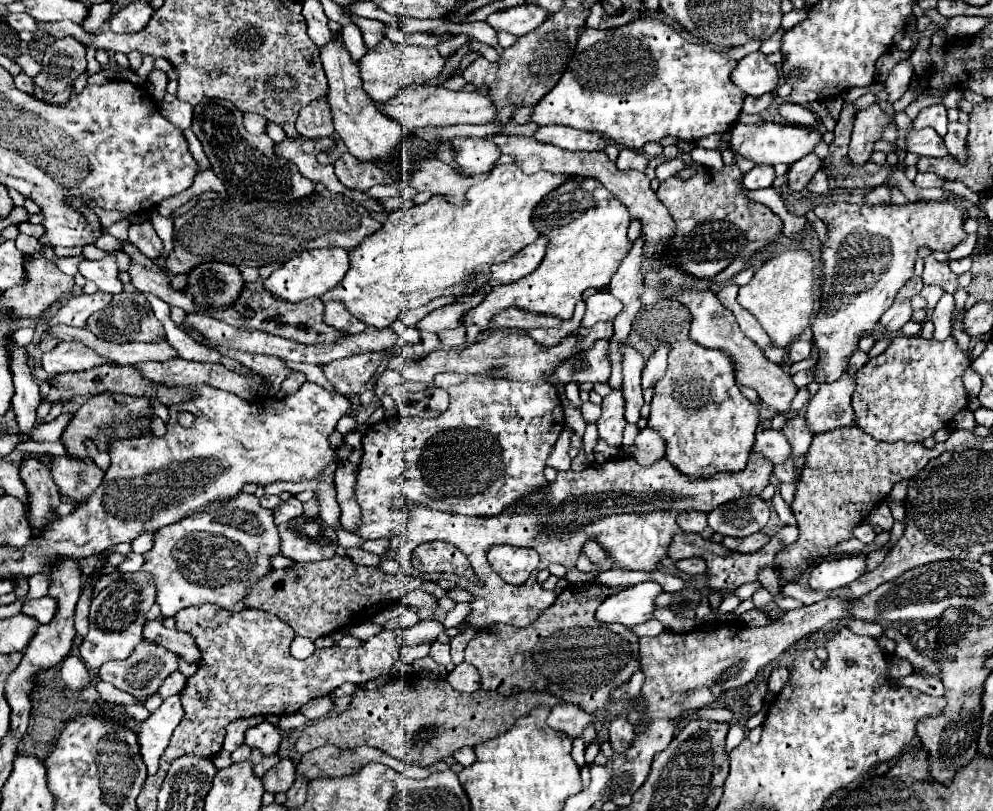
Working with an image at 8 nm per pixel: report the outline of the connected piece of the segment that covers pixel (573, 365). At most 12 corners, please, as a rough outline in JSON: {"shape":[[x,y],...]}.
{"shape":[[597,340],[557,366],[559,382],[607,382],[609,342]]}

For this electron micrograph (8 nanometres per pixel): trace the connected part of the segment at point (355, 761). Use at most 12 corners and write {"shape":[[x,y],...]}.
{"shape":[[325,745],[303,755],[297,770],[309,780],[351,774],[367,762],[397,772],[402,761],[379,748]]}

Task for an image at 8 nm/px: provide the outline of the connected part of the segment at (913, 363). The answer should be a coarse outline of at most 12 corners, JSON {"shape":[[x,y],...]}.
{"shape":[[895,336],[855,374],[855,426],[923,442],[969,396],[969,356]]}

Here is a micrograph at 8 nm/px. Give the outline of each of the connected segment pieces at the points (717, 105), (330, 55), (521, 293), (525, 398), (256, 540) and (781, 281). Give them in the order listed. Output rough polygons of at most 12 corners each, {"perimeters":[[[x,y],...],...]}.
{"perimeters":[[[647,14],[585,28],[529,122],[641,150],[737,124],[737,60]],[[341,32],[321,48],[333,124],[359,162],[391,160],[405,128],[363,90]],[[593,178],[533,212],[549,238],[527,278],[465,314],[491,328],[509,306],[569,320],[633,246],[629,210]],[[435,374],[433,420],[367,428],[365,540],[411,502],[497,516],[545,484],[557,390]],[[255,494],[157,530],[143,570],[165,618],[237,612],[281,538]],[[805,248],[767,260],[739,304],[775,346],[815,312],[817,262]]]}

